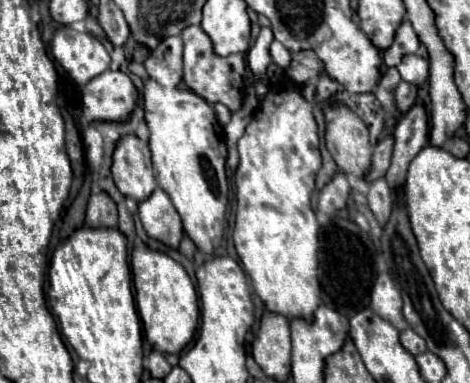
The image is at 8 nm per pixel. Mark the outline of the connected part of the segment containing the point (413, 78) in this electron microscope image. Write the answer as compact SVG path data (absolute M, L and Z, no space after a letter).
M406 55L398 65L398 71L406 83L420 87L428 79L428 61L418 55Z

